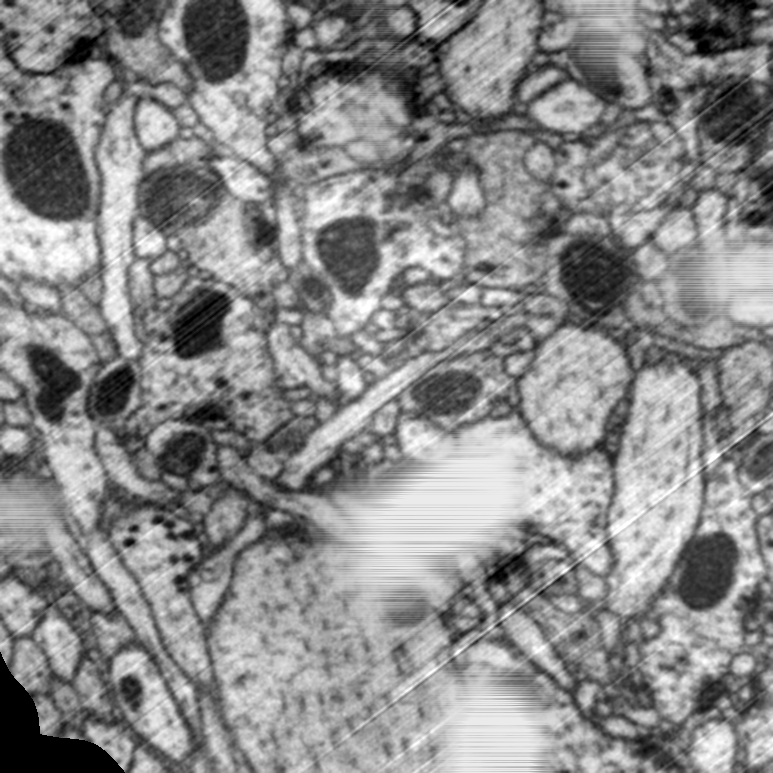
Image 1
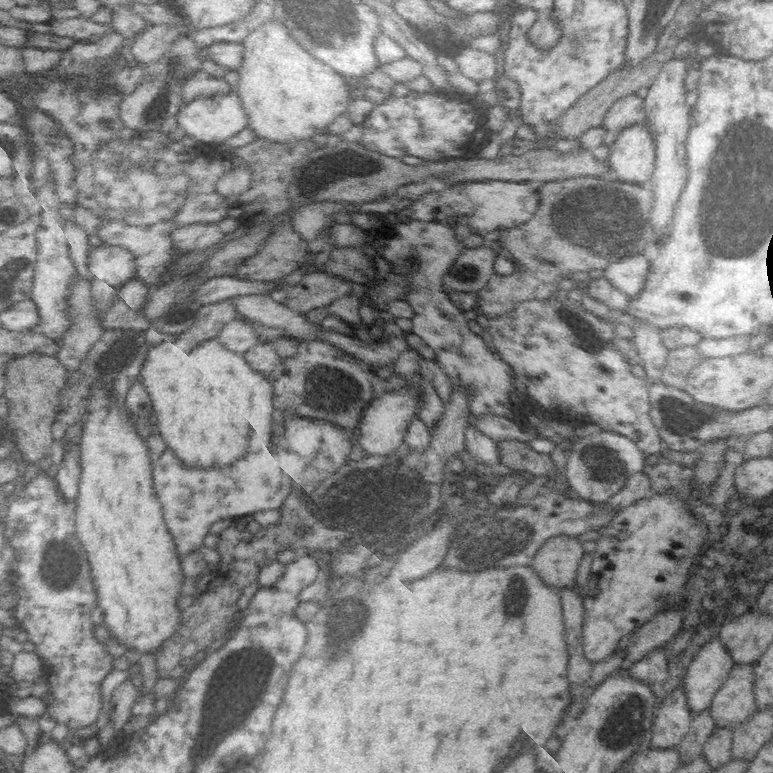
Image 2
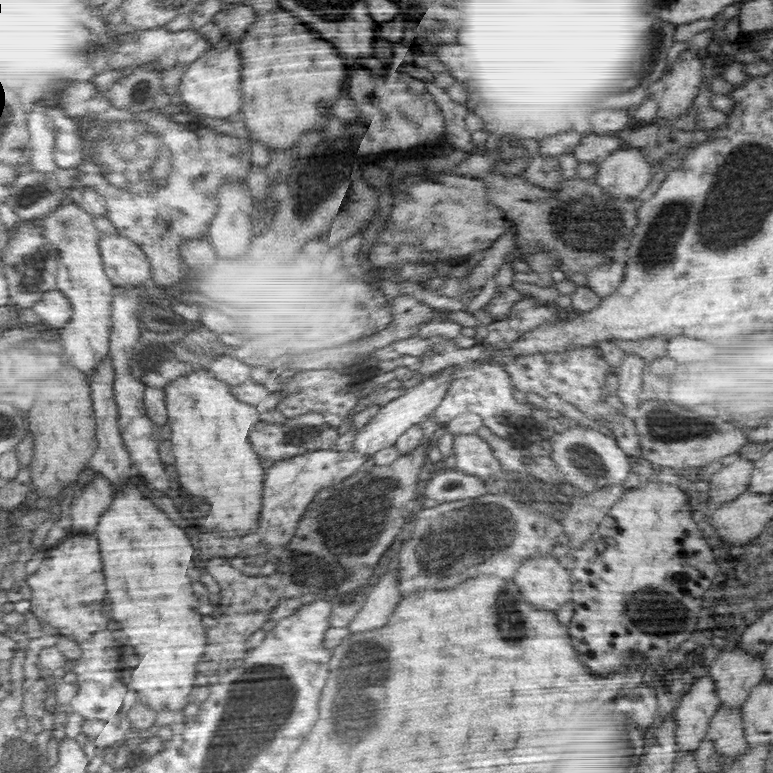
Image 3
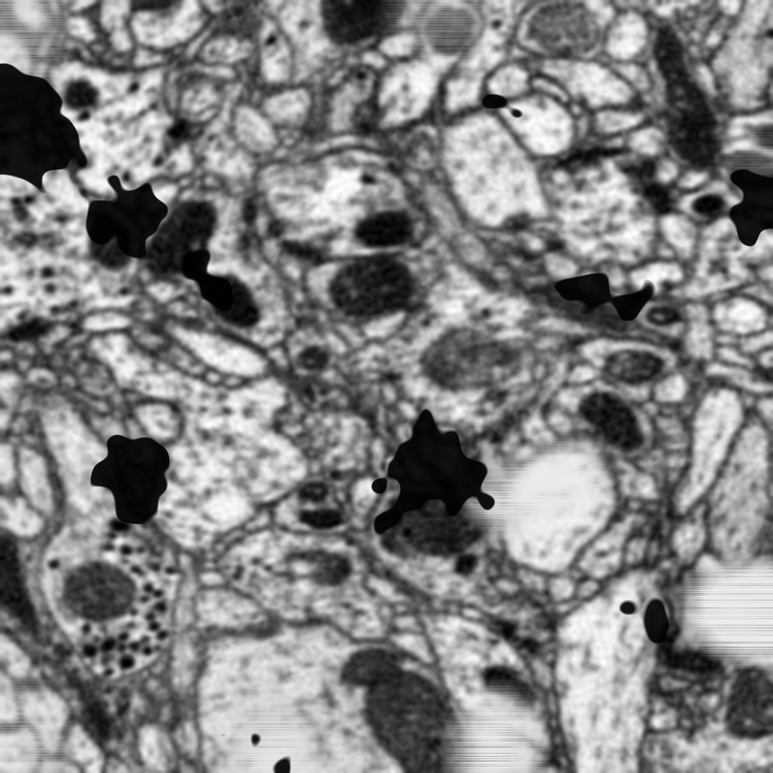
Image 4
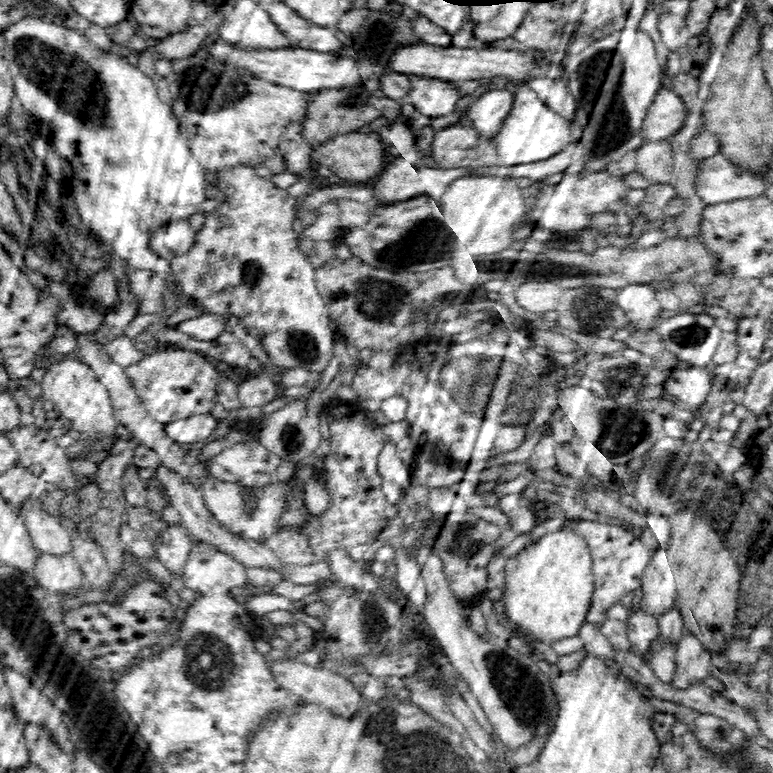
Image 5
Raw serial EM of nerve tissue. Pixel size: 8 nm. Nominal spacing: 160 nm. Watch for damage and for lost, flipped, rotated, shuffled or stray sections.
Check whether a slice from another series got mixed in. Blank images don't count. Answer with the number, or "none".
none

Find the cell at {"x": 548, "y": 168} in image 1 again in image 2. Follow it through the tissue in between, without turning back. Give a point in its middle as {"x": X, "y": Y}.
{"x": 232, "y": 185}

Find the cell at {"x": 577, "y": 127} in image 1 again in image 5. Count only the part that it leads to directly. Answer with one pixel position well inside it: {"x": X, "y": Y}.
{"x": 531, "y": 134}

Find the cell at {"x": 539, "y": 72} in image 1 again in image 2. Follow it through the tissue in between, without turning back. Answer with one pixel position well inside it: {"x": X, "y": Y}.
{"x": 197, "y": 84}

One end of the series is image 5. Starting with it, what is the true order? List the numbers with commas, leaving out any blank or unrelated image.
5, 4, 3, 2, 1

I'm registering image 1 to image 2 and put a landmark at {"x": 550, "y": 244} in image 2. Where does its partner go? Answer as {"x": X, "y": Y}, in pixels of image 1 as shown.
{"x": 226, "y": 233}

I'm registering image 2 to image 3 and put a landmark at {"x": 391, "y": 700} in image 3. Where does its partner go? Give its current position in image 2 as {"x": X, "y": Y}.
{"x": 366, "y": 672}

